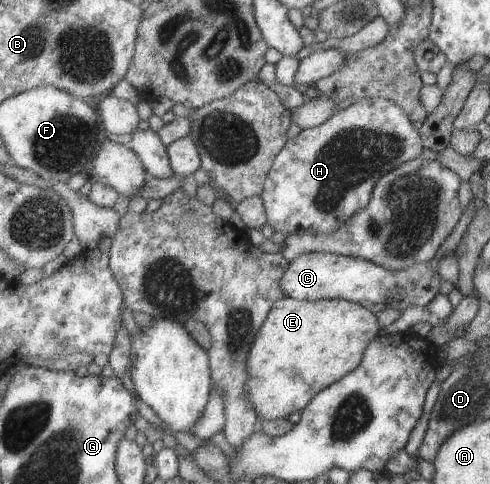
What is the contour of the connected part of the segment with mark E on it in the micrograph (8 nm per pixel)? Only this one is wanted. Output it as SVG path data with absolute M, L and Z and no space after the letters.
M284 297L271 304L271 310L259 328L247 354L247 400L260 420L287 418L297 410L303 410L307 402L321 390L337 382L359 366L365 346L377 336L380 331L375 314L359 304L344 299L319 299L309 302L299 302L293 298Z

